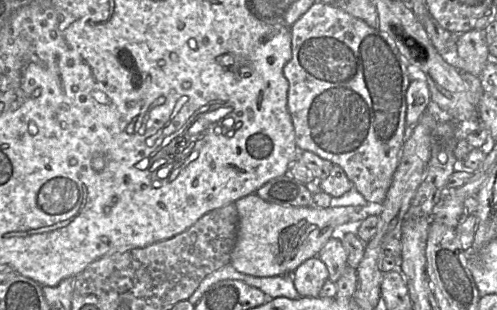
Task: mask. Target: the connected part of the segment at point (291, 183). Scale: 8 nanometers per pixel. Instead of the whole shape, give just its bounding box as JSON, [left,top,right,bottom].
[255,172,312,207]

